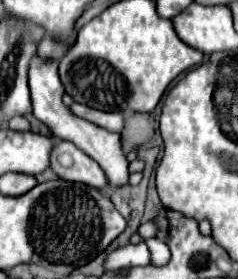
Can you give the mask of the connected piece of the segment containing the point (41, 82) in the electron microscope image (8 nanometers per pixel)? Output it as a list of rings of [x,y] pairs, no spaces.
[[[34,57],[30,63],[30,99],[32,99],[34,117],[40,119],[42,123],[46,123],[52,129],[56,139],[72,141],[86,155],[90,155],[102,167],[110,185],[114,185],[114,187],[128,185],[130,173],[128,173],[128,161],[120,149],[120,135],[72,115],[70,109],[62,103],[62,95],[64,95],[64,87],[58,79],[58,61],[44,61],[40,57]]]

